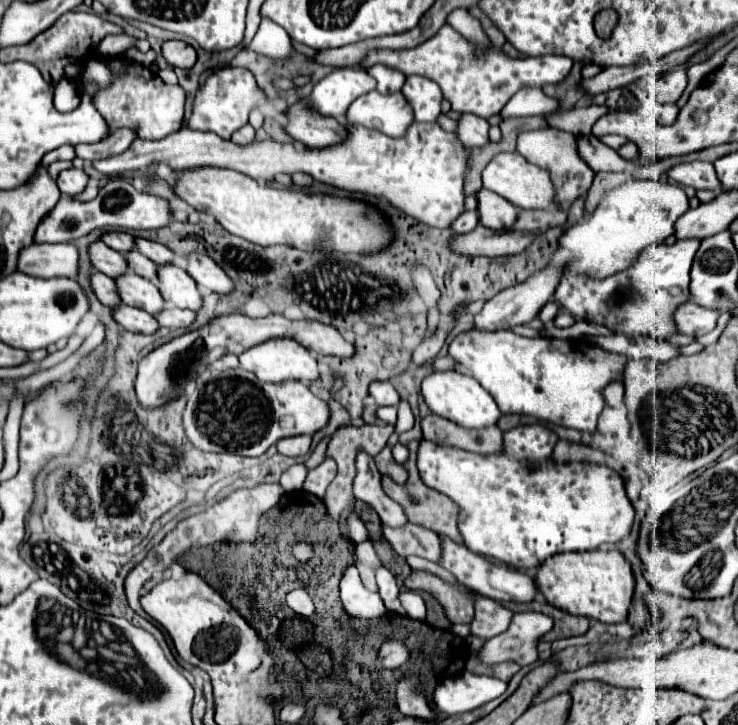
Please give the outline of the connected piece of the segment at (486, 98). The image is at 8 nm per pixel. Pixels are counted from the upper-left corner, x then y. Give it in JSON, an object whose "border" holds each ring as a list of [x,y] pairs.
{"border":[[[449,24],[441,26],[441,30],[427,42],[419,44],[417,48],[411,48],[407,52],[373,52],[371,56],[367,56],[367,60],[363,60],[363,68],[369,68],[373,64],[387,64],[389,68],[395,68],[399,72],[403,72],[405,76],[425,76],[429,80],[435,80],[443,92],[443,98],[451,102],[451,108],[461,112],[461,114],[475,114],[481,118],[489,118],[493,114],[499,114],[501,108],[507,104],[507,100],[523,88],[543,88],[547,84],[559,84],[567,78],[573,60],[567,56],[537,56],[537,58],[511,58],[507,56],[501,48],[489,46],[487,50],[483,46],[473,44],[471,40],[467,40],[465,36],[461,36],[455,28],[451,28]]]}

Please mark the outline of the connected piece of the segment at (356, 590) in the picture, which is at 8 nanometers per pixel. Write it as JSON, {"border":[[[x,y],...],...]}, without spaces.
{"border":[[[355,564],[347,566],[341,578],[341,602],[345,610],[357,618],[381,618],[385,614],[385,606],[379,594],[369,592],[365,586],[361,586]]]}

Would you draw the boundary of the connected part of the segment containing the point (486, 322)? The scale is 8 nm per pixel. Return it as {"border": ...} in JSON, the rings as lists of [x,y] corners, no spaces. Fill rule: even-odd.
{"border":[[[545,268],[545,270],[537,272],[535,276],[531,276],[531,280],[527,280],[515,288],[507,288],[507,290],[499,292],[497,296],[493,296],[491,300],[487,300],[483,304],[479,314],[475,314],[473,330],[495,332],[495,330],[509,330],[519,324],[529,324],[535,318],[535,314],[543,308],[543,304],[553,296],[557,284],[559,284],[559,276],[555,276],[555,272],[551,272],[551,268]]]}

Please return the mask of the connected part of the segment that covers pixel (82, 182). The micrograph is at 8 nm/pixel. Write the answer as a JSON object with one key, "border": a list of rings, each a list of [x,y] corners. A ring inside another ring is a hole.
{"border":[[[69,168],[69,170],[63,170],[63,172],[59,174],[57,186],[59,186],[61,194],[77,196],[77,194],[81,194],[81,192],[87,188],[87,182],[89,182],[89,176],[87,176],[83,170]]]}

